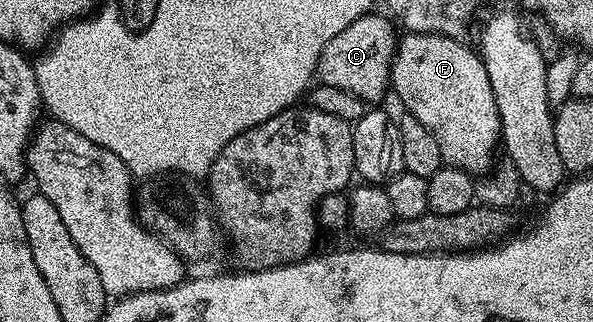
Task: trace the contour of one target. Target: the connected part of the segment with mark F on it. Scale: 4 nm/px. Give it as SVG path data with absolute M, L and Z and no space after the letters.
M403 34L398 41L394 62L390 65L390 87L393 94L394 91L398 94L399 101L406 103L408 114L416 117L416 121L424 124L432 137L436 137L445 166L459 167L471 173L486 173L495 166L494 150L500 147L500 113L496 109L492 81L488 81L488 69L482 63L481 54L464 44L462 39L449 39L447 35Z

